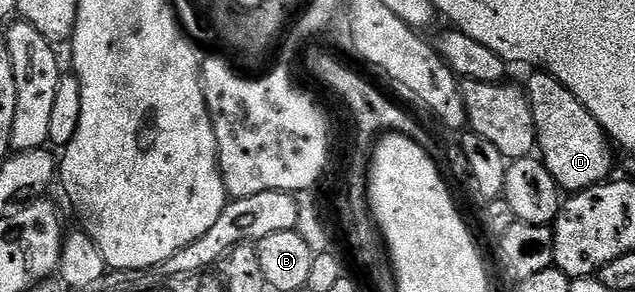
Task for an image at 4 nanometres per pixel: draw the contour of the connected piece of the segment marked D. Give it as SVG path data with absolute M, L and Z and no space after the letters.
M535 70L531 75L534 76L524 83L524 90L532 111L536 147L539 152L542 150L540 152L542 164L546 166L548 173L552 173L558 188L566 193L577 193L607 182L614 171L614 155L610 152L612 143L596 121L596 117L592 117L592 113L588 113L588 109L584 109L584 105L580 105L580 101L576 101L576 97L572 97L572 93L564 89L564 85L560 85L560 81L556 81L545 71Z

